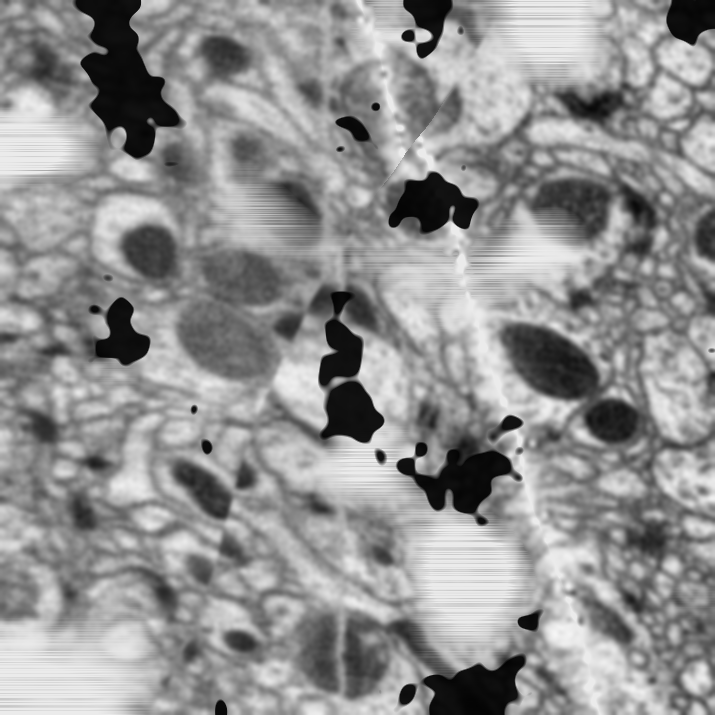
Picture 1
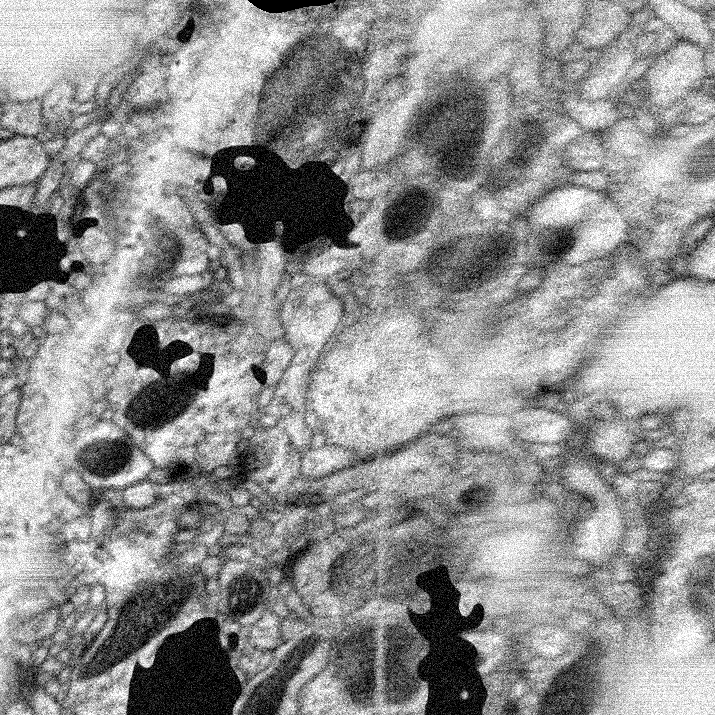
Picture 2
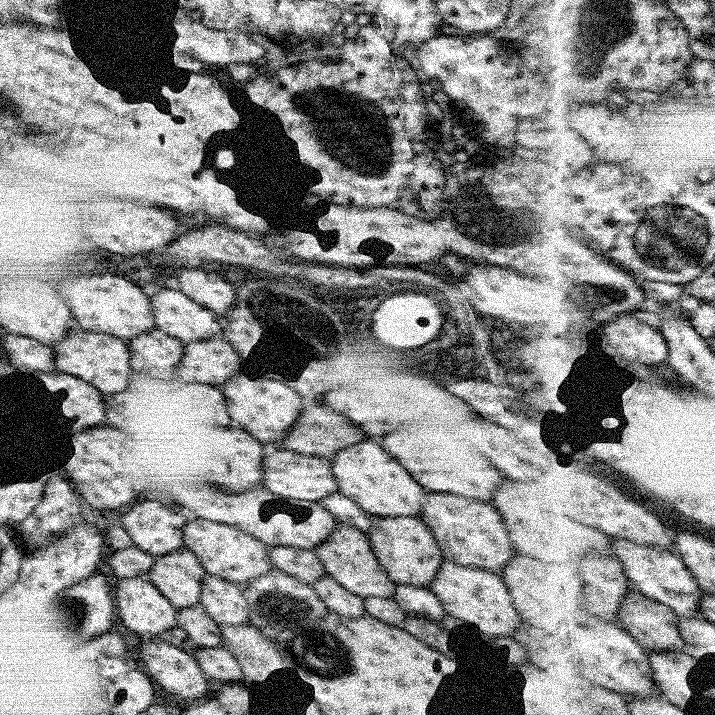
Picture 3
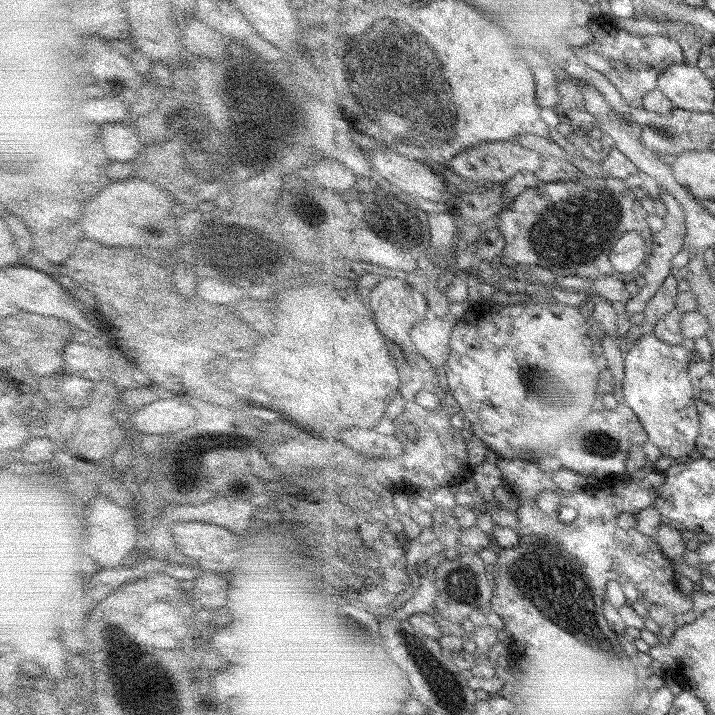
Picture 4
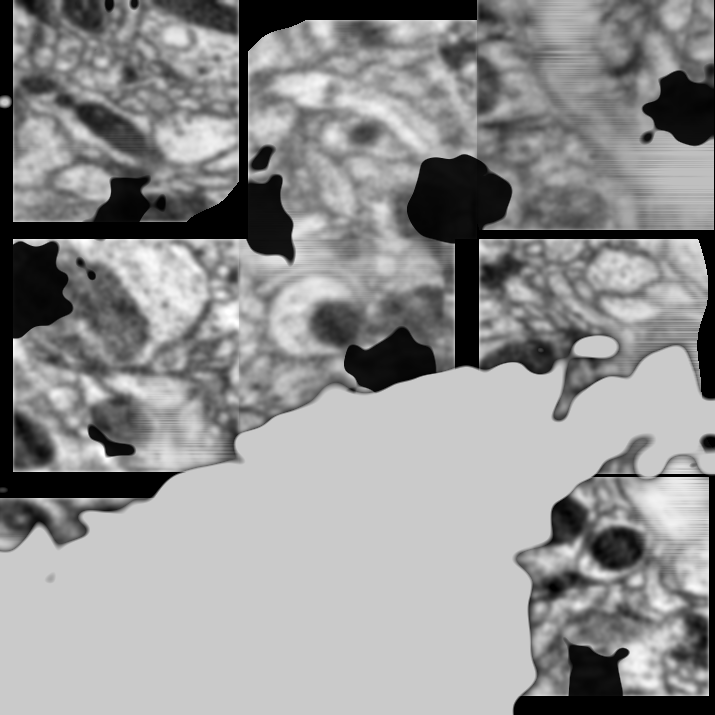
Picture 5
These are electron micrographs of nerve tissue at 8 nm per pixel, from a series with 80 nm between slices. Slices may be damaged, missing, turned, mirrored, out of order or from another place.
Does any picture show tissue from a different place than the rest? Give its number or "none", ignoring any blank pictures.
3

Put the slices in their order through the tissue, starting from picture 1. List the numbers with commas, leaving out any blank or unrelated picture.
1, 5, 2, 4

